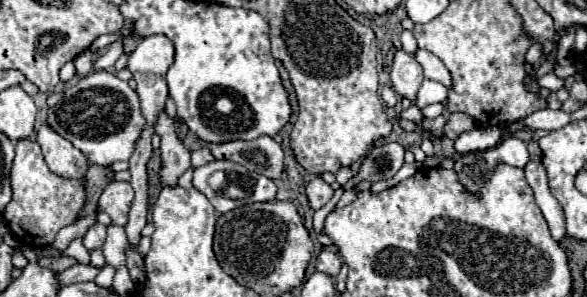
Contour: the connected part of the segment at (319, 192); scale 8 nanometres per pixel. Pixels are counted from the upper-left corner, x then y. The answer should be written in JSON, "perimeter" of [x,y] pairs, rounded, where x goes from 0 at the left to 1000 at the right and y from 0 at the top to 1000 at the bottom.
{"perimeter":[[[535,596],[521,623],[521,650],[525,650],[525,677],[528,677],[532,704],[545,704],[545,697],[552,697],[566,670],[569,636],[549,596]]]}

